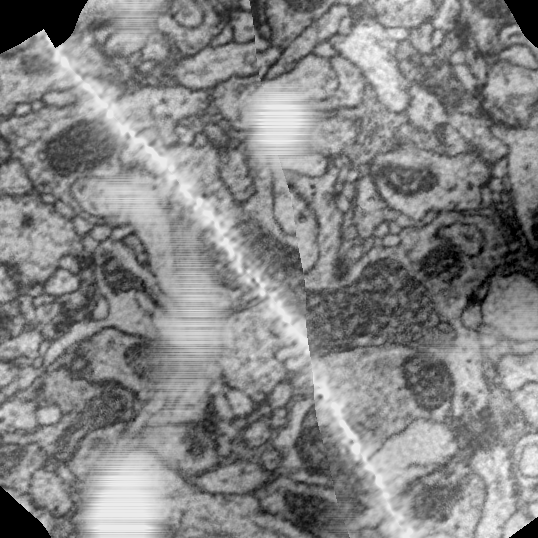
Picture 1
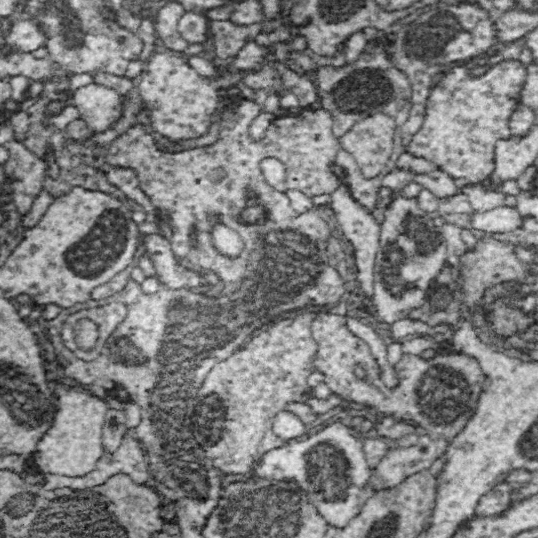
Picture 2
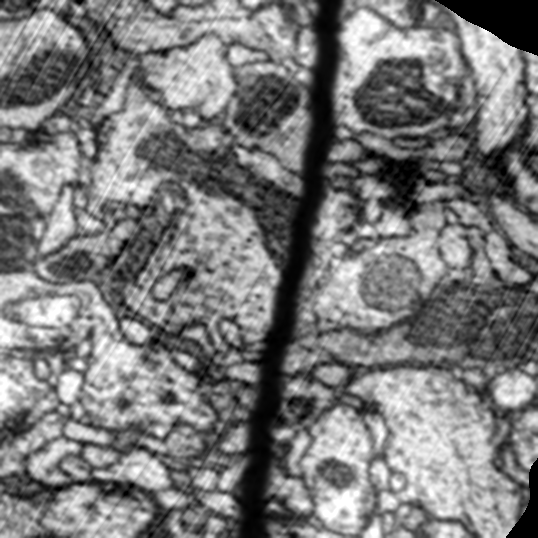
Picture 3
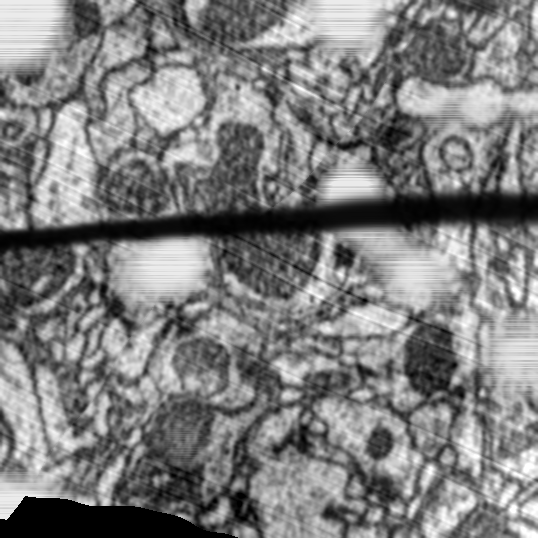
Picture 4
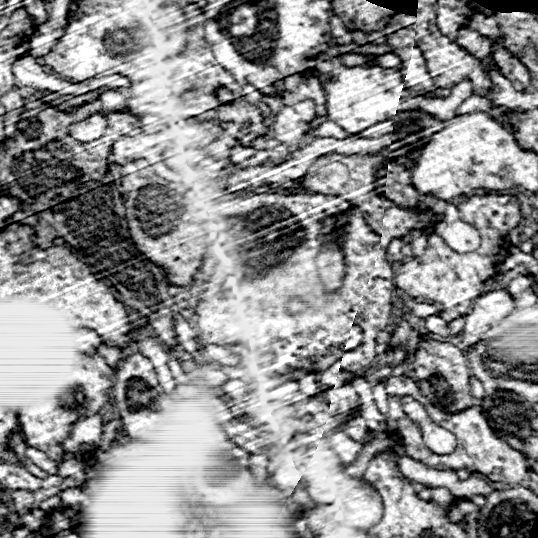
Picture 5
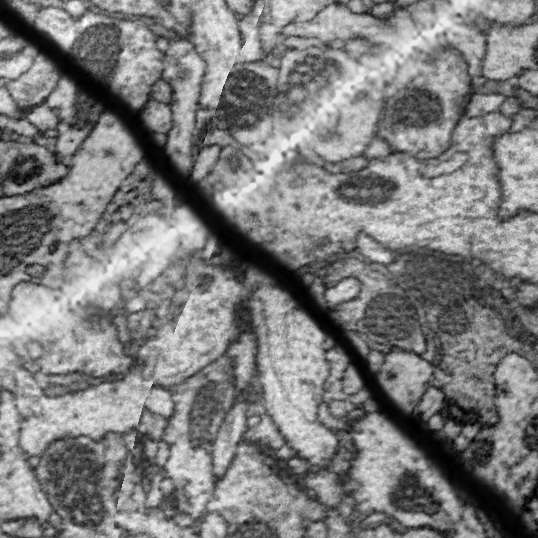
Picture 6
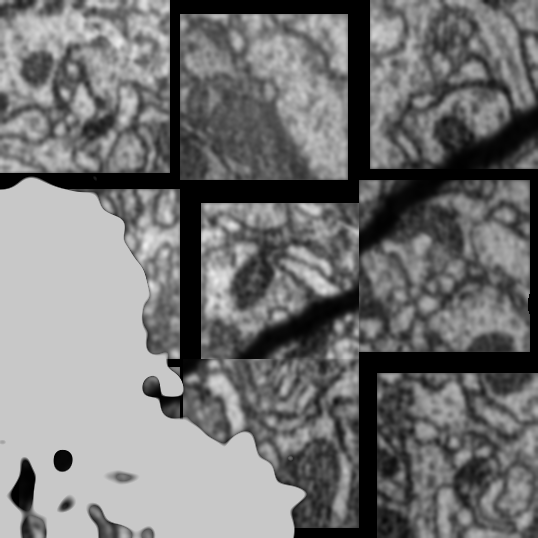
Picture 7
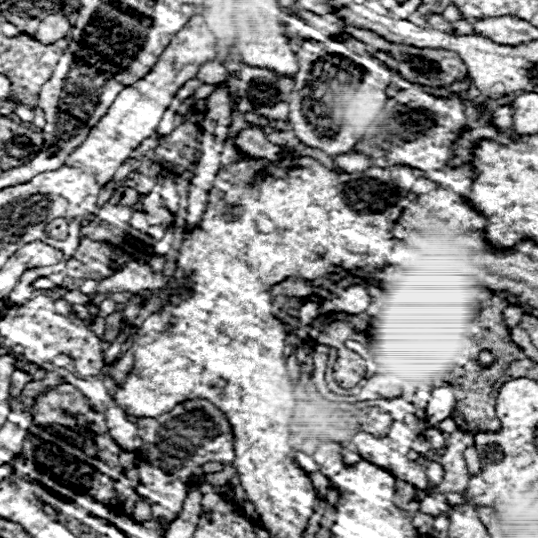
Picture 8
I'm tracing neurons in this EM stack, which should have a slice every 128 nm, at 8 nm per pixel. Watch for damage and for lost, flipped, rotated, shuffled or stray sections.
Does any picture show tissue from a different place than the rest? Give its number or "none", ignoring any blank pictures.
none

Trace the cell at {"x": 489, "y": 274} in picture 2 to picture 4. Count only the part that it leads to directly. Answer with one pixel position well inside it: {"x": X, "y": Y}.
{"x": 202, "y": 362}

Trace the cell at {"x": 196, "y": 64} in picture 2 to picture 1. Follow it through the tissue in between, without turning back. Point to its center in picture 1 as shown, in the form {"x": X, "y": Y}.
{"x": 226, "y": 36}

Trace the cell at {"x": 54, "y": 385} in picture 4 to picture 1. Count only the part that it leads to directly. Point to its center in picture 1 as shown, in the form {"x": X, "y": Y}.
{"x": 240, "y": 477}

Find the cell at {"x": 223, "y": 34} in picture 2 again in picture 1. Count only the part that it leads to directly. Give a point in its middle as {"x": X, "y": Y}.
{"x": 156, "y": 48}

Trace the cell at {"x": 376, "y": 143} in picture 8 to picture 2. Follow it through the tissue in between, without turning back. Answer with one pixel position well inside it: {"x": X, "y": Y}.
{"x": 465, "y": 116}

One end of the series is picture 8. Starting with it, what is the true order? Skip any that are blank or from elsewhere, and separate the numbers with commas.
8, 6, 7, 5, 3, 4, 1, 2

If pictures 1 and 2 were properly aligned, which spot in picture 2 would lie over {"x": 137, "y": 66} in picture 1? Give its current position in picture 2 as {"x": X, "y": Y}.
{"x": 261, "y": 34}

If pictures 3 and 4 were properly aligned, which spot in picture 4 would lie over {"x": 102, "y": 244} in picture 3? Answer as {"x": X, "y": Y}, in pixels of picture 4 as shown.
{"x": 377, "y": 136}

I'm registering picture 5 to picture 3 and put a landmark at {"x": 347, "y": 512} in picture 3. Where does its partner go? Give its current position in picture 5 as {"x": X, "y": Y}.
{"x": 32, "y": 420}

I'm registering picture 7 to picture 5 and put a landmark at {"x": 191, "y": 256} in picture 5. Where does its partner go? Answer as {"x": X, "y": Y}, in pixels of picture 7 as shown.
{"x": 255, "y": 209}

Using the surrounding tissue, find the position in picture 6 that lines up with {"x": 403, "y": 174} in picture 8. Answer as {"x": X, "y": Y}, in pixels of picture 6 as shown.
{"x": 401, "y": 164}

